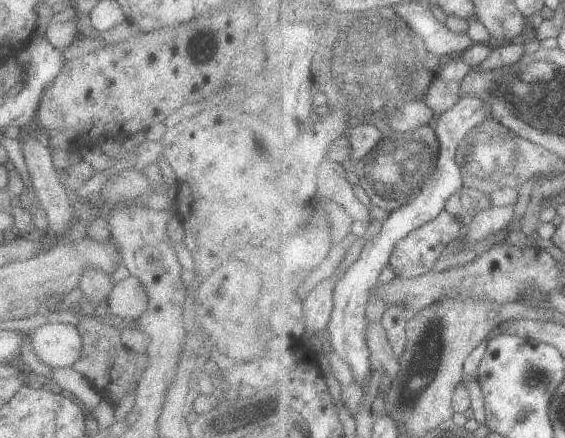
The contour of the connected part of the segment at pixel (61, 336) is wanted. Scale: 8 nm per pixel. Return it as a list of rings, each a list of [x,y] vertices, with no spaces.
[[[42,320],[30,336],[33,352],[50,367],[72,367],[82,353],[82,337],[69,322],[50,323]]]

